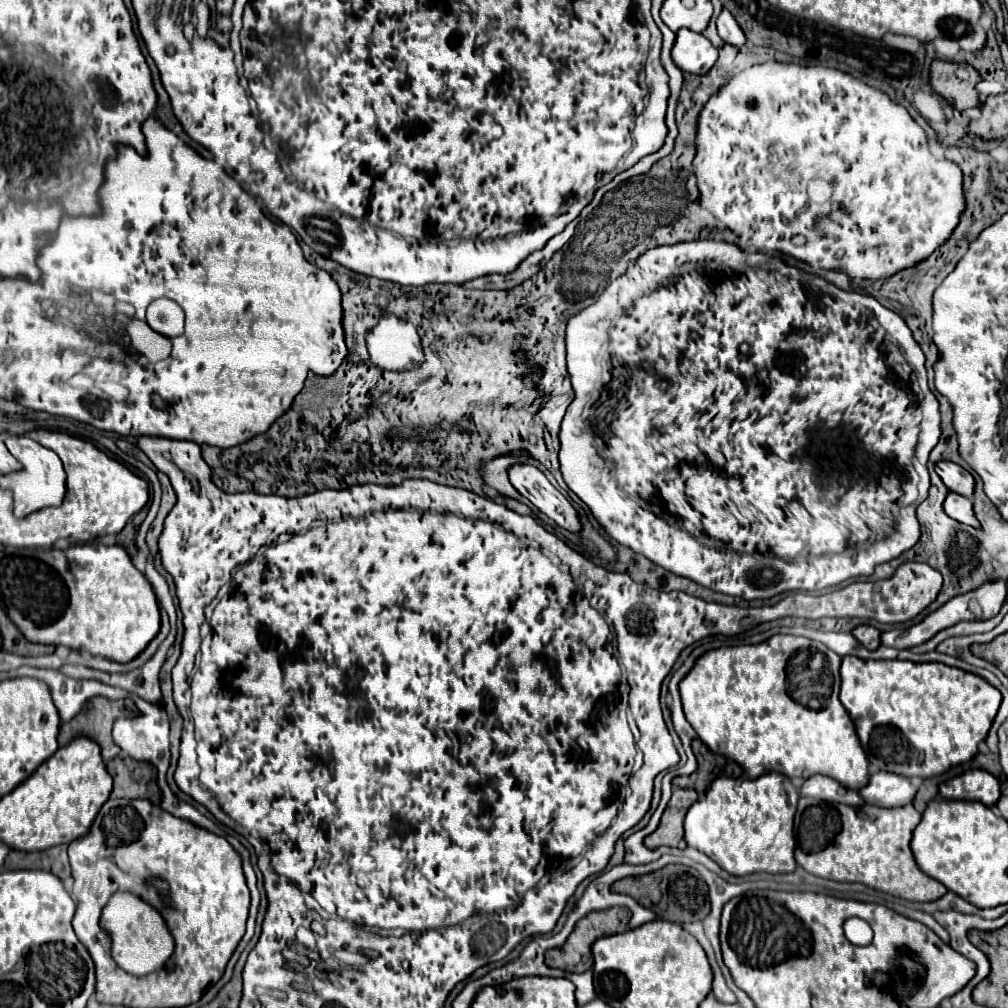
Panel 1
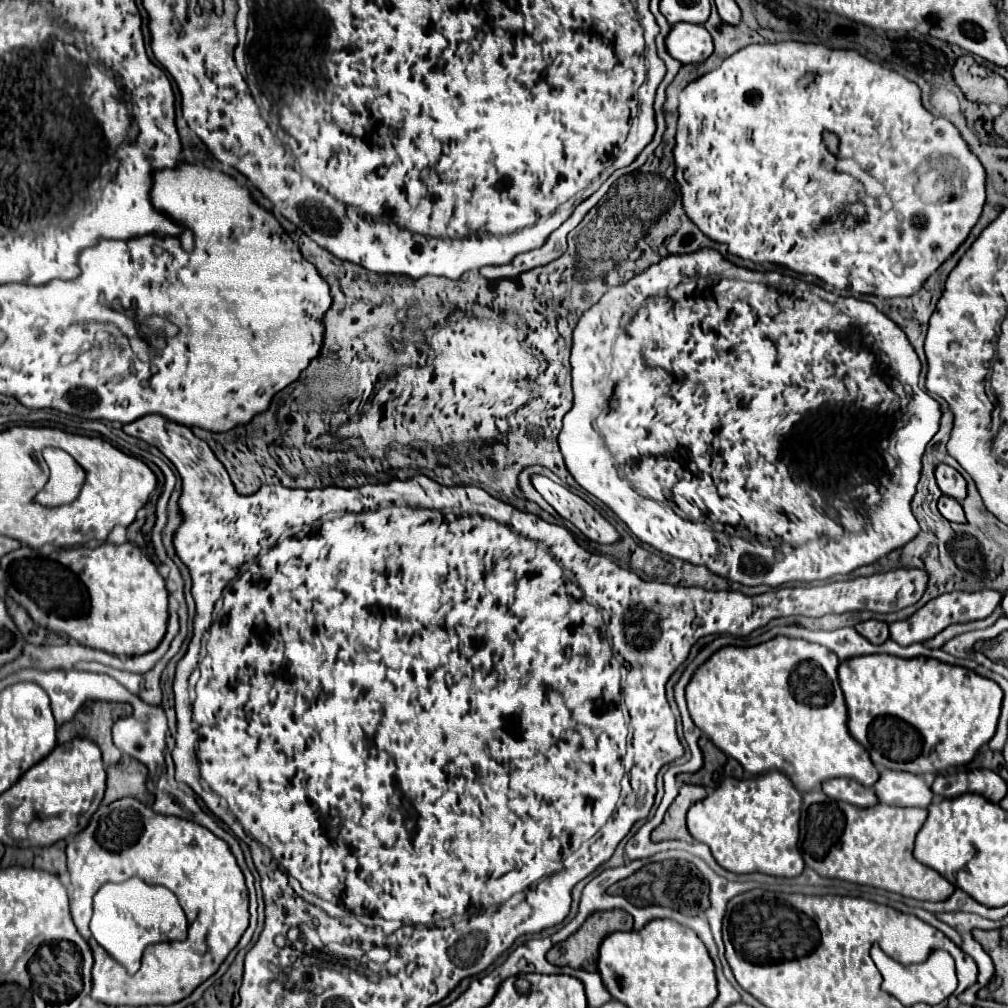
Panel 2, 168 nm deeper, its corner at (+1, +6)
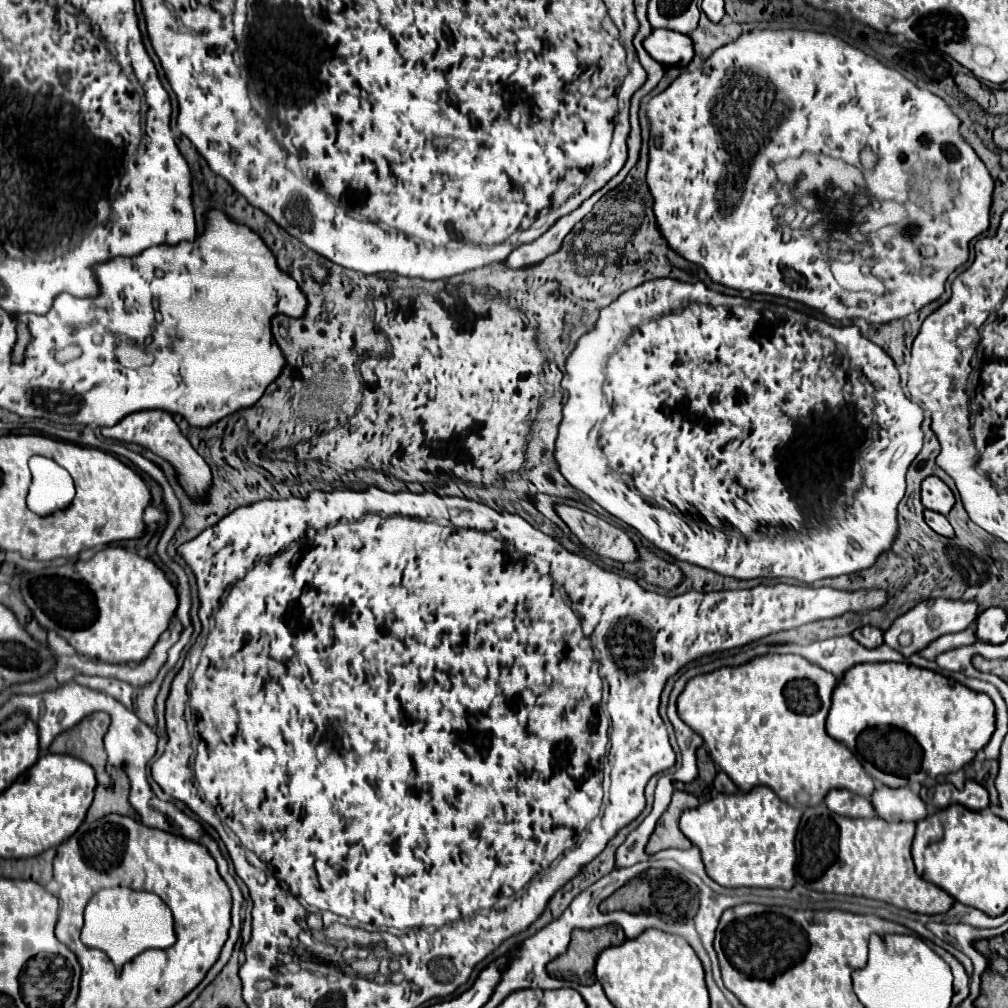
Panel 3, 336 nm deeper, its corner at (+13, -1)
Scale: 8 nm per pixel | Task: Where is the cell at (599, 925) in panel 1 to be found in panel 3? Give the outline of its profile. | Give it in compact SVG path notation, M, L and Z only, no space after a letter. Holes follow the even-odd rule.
M608 924L592 930L574 930L568 950L548 962L546 970L552 978L572 980L578 984L594 984L594 960L596 956L614 944L624 940L622 928L618 924Z

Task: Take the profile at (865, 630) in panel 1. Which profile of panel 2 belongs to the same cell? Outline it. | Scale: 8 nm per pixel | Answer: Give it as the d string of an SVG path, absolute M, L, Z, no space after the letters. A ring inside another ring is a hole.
M876 619L858 623L858 625L856 625L856 631L860 631L860 635L864 635L864 637L866 637L868 641L872 641L872 643L884 643L884 641L890 637L888 623L876 621Z

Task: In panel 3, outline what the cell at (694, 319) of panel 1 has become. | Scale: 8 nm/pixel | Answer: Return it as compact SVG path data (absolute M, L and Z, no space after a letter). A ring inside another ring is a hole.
M654 278L632 290L626 290L612 304L600 310L594 328L584 336L580 336L574 350L566 358L566 374L562 378L562 388L566 388L570 394L568 402L562 408L562 422L558 426L558 438L554 446L554 458L560 466L562 476L576 490L584 492L606 512L614 514L618 520L638 530L650 544L664 550L676 560L736 580L794 578L798 582L812 584L814 580L820 578L836 578L842 574L854 574L864 568L870 568L882 552L890 550L898 534L896 508L906 492L906 482L904 482L908 470L906 466L910 466L910 462L922 450L924 408L920 408L916 402L904 396L900 386L900 374L894 366L894 360L878 344L864 338L860 334L860 328L854 324L830 328L820 322L820 326L814 326L808 318L800 320L798 310L792 310L782 304L720 294L710 290L704 282L686 284L676 278ZM874 408L880 430L878 430L878 438L864 454L864 470L862 470L860 454L864 452L864 446L868 442L868 428L872 426L874 420ZM840 490L846 490L848 498L852 498L852 490L860 490L860 492L854 496L854 502L840 502Z

